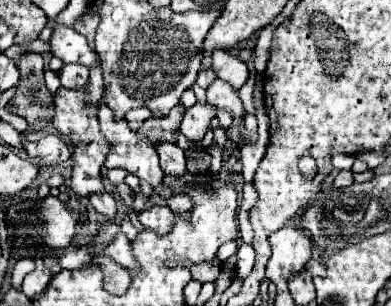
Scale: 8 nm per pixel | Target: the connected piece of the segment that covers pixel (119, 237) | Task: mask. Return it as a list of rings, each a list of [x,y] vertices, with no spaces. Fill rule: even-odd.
[[[118,232],[114,236],[114,240],[104,248],[104,250],[92,250],[92,256],[110,256],[114,262],[122,264],[124,268],[134,268],[138,266],[134,262],[134,256],[130,254],[130,240],[126,238],[126,234]]]

